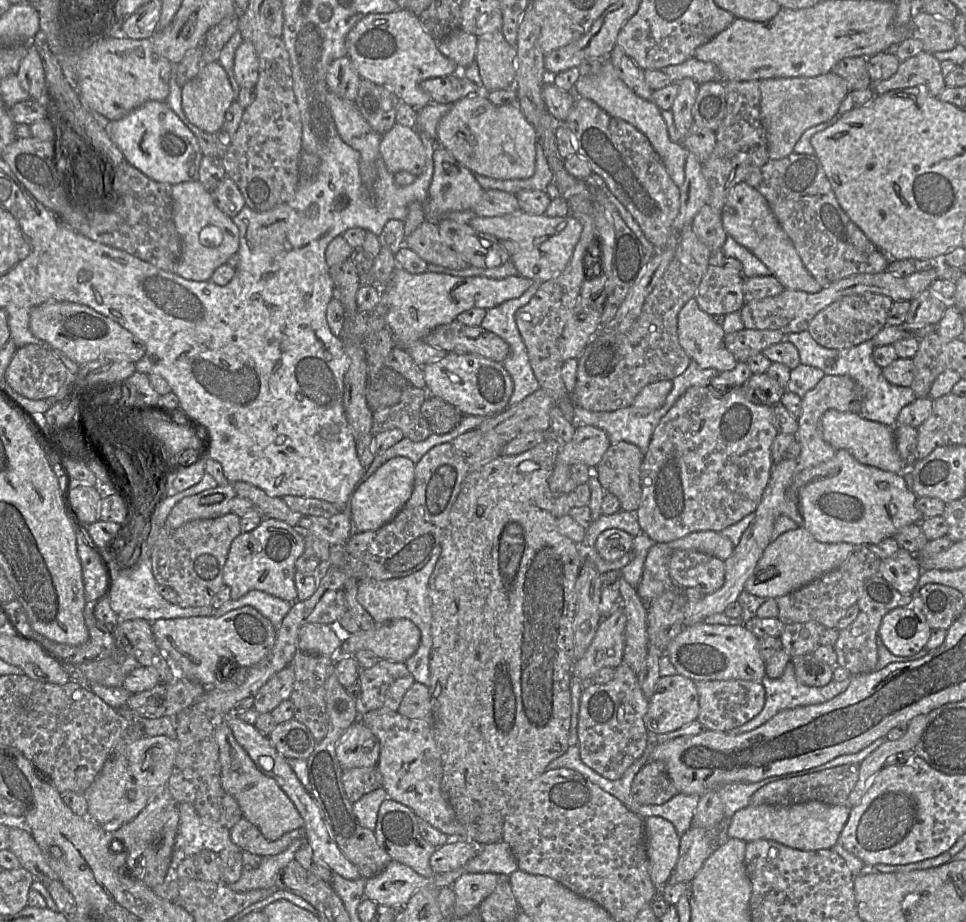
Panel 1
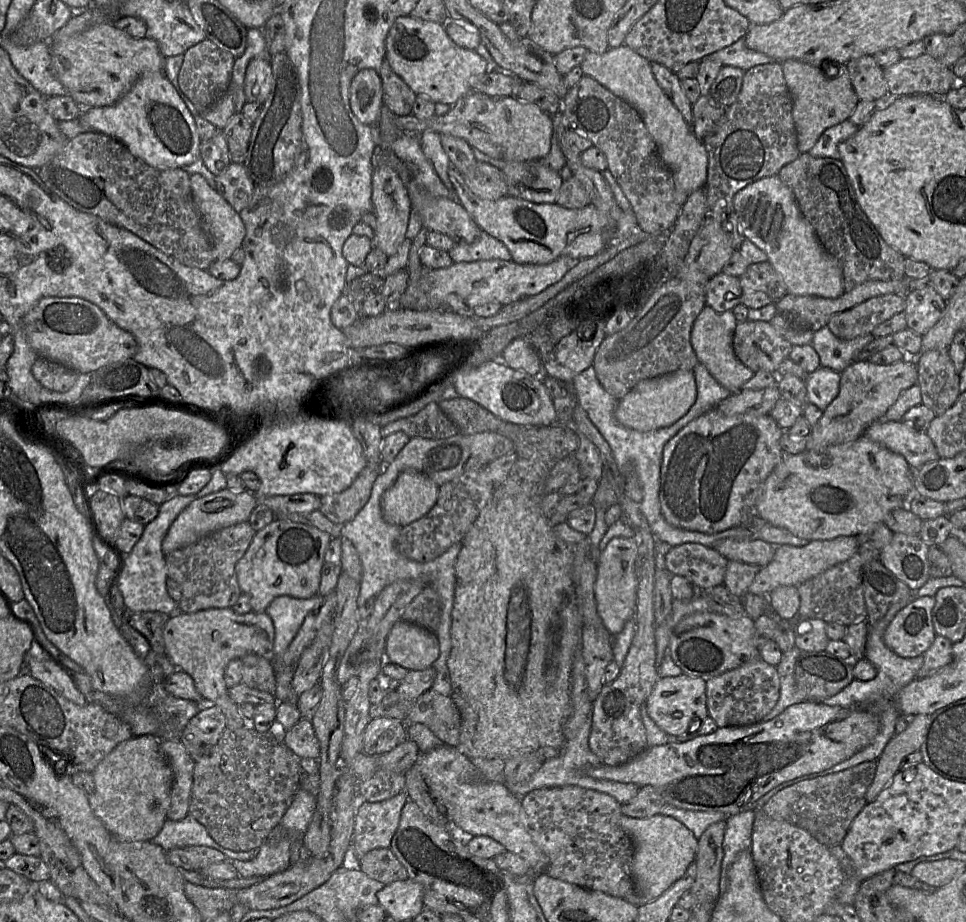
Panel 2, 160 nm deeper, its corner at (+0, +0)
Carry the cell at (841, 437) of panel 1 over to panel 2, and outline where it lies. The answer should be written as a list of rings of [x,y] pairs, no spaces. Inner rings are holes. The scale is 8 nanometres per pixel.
[[[902,420],[874,421],[864,430],[863,436],[902,455],[914,471],[928,462],[940,459],[926,432],[917,431]]]

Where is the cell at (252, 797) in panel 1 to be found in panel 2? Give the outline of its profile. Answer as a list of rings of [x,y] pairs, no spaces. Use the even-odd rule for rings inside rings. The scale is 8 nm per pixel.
[[[210,608],[194,613],[169,615],[163,629],[165,654],[181,671],[189,674],[206,703],[217,705],[226,718],[226,727],[239,729],[249,723],[228,694],[224,680],[227,664],[248,654],[272,655],[274,626],[265,612],[237,614],[231,608]]]

